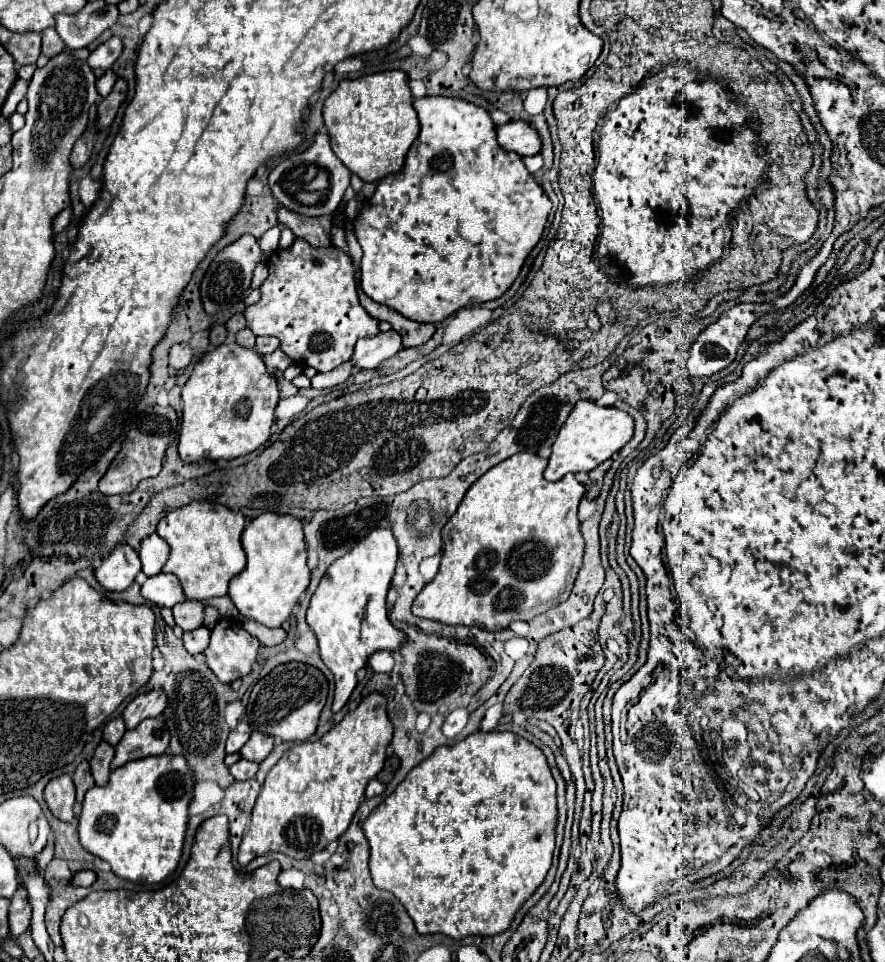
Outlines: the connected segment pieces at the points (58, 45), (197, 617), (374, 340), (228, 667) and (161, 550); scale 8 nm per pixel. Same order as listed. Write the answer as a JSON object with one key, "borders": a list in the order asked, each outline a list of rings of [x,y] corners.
{"borders":[[[[51,27],[51,29],[45,29],[43,33],[43,47],[41,47],[41,53],[45,55],[45,57],[55,57],[55,55],[59,55],[59,53],[63,53],[65,51],[65,43],[63,43],[63,39],[57,35],[57,31]]],[[[185,601],[173,607],[175,623],[183,631],[193,631],[203,625],[203,603],[201,601]]],[[[391,329],[387,333],[375,335],[375,337],[359,339],[355,345],[355,353],[353,353],[351,361],[355,363],[355,367],[375,369],[379,363],[393,357],[399,349],[403,349],[401,335]]],[[[221,619],[211,631],[211,643],[205,649],[207,665],[221,683],[233,683],[249,675],[261,643],[249,635],[237,619]]],[[[157,533],[145,537],[141,541],[141,551],[139,551],[139,557],[143,563],[143,573],[147,577],[161,573],[161,567],[165,565],[167,555],[169,555],[169,545]]]]}

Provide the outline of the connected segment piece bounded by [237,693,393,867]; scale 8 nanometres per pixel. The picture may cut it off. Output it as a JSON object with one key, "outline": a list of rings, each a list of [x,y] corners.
{"outline":[[[371,693],[321,739],[305,741],[285,751],[267,773],[257,797],[251,829],[243,835],[237,855],[241,867],[269,851],[285,853],[293,859],[309,859],[347,831],[365,797],[367,783],[381,773],[385,749],[393,739],[393,723],[385,707],[385,695]]]}

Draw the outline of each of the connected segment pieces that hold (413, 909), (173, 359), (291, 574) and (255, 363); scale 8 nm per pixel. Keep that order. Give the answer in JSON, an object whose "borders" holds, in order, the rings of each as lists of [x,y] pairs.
{"borders":[[[[475,731],[463,741],[455,745],[443,745],[433,751],[431,757],[421,761],[415,769],[409,771],[405,781],[367,817],[363,831],[371,845],[371,859],[369,859],[369,871],[373,877],[373,883],[379,889],[391,891],[407,909],[411,919],[415,921],[415,927],[421,935],[431,933],[443,933],[457,941],[469,937],[469,935],[481,935],[481,937],[493,937],[509,929],[511,921],[515,919],[521,905],[535,893],[535,889],[545,881],[545,875],[551,867],[553,849],[555,849],[555,829],[557,829],[557,795],[555,795],[555,779],[549,771],[547,759],[543,751],[533,745],[531,741],[509,733],[509,731]]],[[[187,343],[173,345],[169,351],[169,367],[175,371],[183,371],[191,363],[191,359],[193,359],[193,353]]],[[[263,513],[245,527],[241,543],[247,553],[247,567],[231,581],[229,597],[241,615],[265,627],[281,627],[291,617],[299,595],[309,587],[311,579],[301,521],[293,515]]],[[[223,343],[207,351],[183,385],[179,457],[185,463],[197,463],[201,459],[237,459],[253,453],[271,437],[277,403],[277,379],[269,373],[259,353],[237,343]]]]}

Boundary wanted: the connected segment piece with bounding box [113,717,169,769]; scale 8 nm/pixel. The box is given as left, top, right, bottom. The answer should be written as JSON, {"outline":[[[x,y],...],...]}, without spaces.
{"outline":[[[163,717],[145,719],[139,723],[139,727],[127,731],[115,747],[115,759],[113,769],[133,761],[143,759],[149,755],[161,755],[169,747],[169,731],[165,727]]]}

